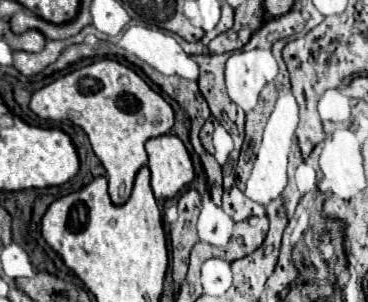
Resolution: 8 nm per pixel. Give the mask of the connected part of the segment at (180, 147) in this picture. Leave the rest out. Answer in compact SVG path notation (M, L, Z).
M163 134L149 138L145 148L149 154L147 166L151 170L151 188L157 200L171 198L179 194L181 188L191 184L195 172L191 156L179 136Z

